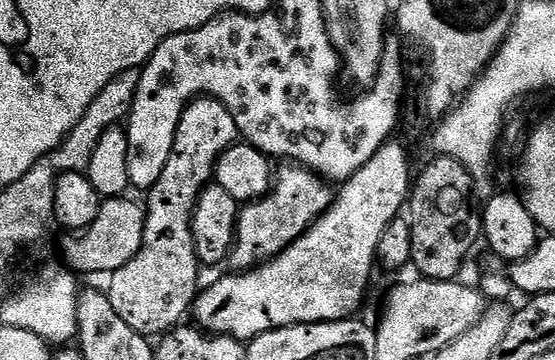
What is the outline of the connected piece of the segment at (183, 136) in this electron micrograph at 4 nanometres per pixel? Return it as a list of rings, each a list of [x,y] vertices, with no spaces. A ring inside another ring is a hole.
[[[199,96],[186,105],[180,126],[176,126],[168,166],[164,166],[164,174],[160,174],[158,181],[148,189],[147,196],[150,197],[144,200],[144,242],[132,262],[120,266],[120,270],[108,276],[112,310],[116,310],[116,314],[132,326],[132,330],[141,332],[147,338],[165,334],[181,325],[185,321],[182,319],[185,316],[187,319],[194,307],[200,291],[198,251],[192,238],[194,204],[207,184],[214,180],[214,168],[218,165],[219,156],[239,140],[236,118],[232,118],[224,102],[213,96]]]

